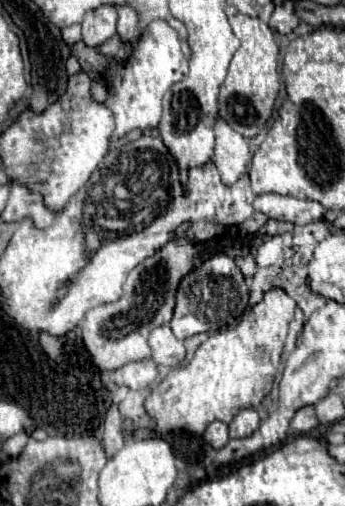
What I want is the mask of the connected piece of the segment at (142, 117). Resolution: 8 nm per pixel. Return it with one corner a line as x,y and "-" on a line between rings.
153,21
141,39
123,43
119,35
111,37
107,43
99,47
99,51
111,57
111,79
113,79
113,95
107,97
107,105
115,113
115,133
113,141
121,139
125,133
133,129
157,127
161,121
161,97
169,87
189,73
187,57
181,53
177,31
171,29
165,21

